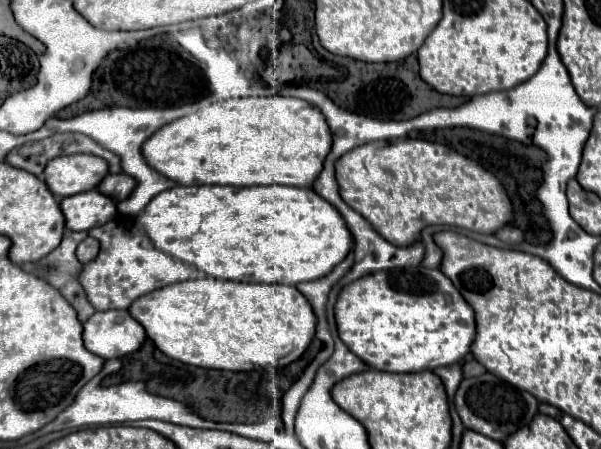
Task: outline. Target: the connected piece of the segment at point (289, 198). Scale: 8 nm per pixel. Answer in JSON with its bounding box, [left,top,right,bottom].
[136,185,354,285]

